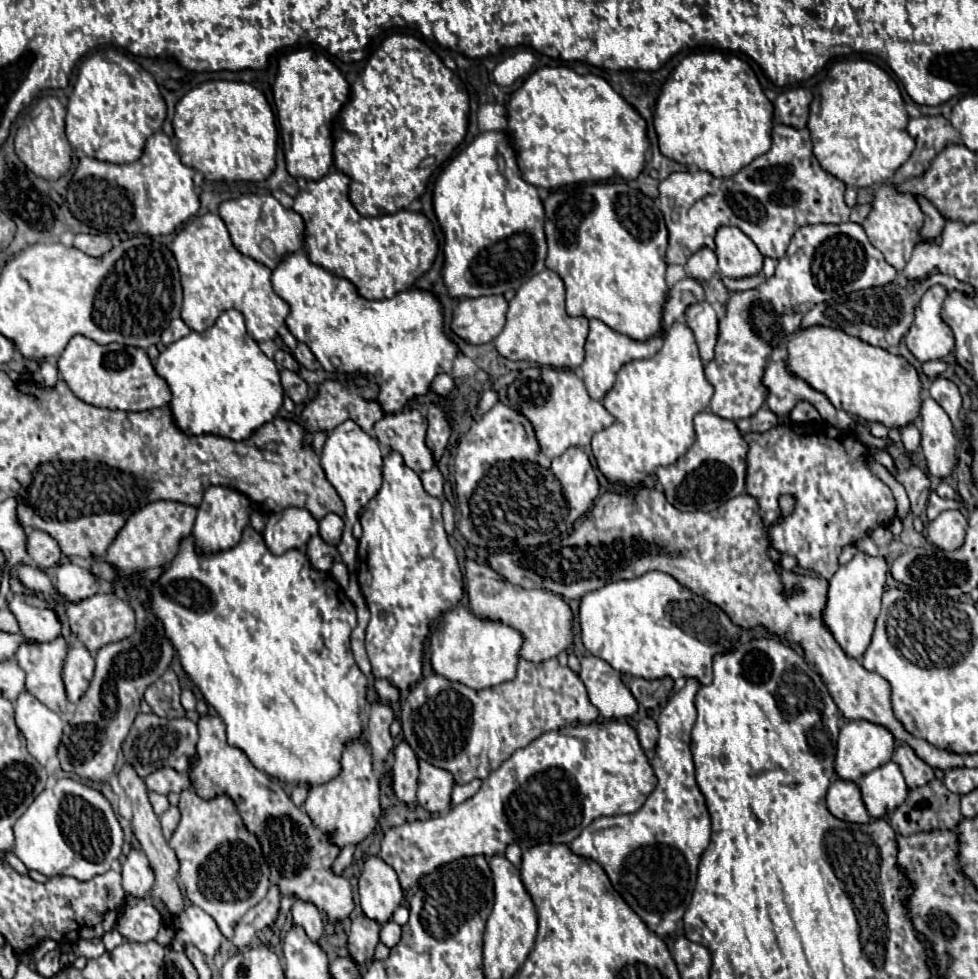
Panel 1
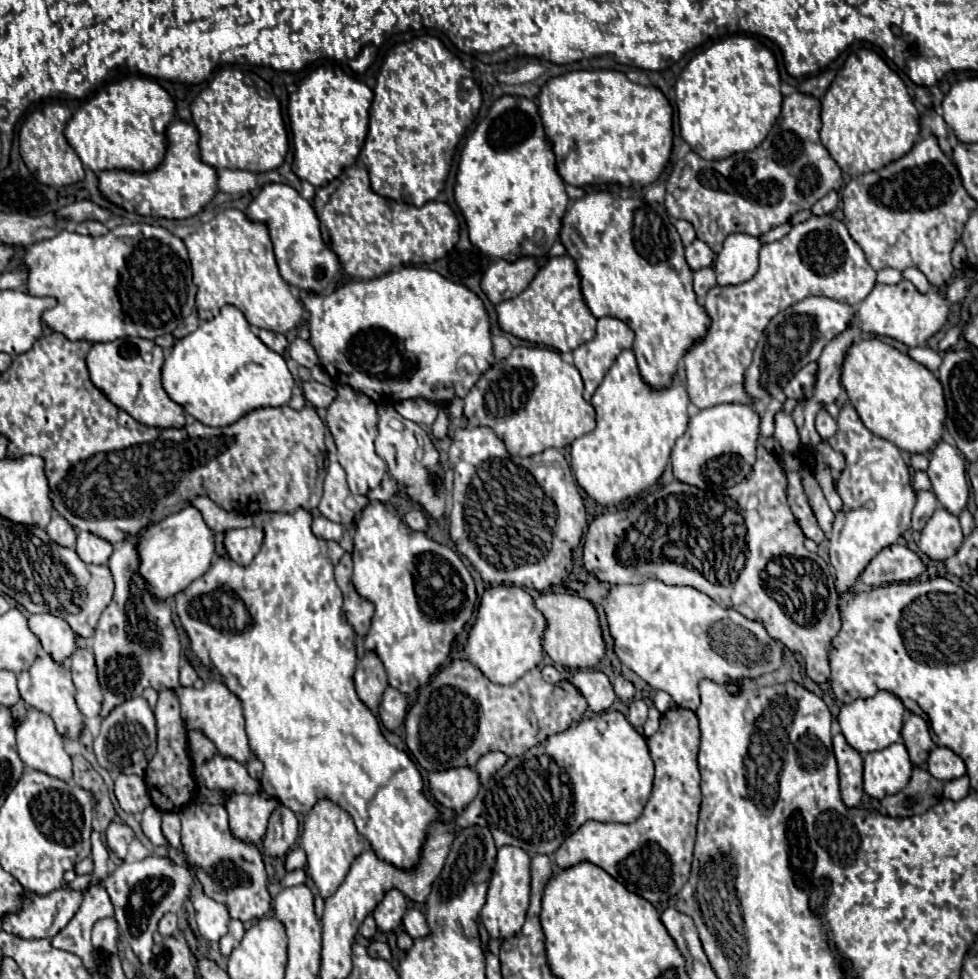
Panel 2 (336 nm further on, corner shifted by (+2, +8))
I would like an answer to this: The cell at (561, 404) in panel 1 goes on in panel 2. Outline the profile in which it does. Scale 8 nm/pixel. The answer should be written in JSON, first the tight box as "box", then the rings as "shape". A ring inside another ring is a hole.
{"box":[464,346,596,456],"shape":[[[518,346],[504,362],[492,366],[480,376],[480,380],[464,398],[464,416],[468,420],[468,426],[490,426],[496,432],[496,436],[506,444],[510,454],[534,456],[546,448],[564,448],[572,444],[576,438],[596,428],[596,410],[590,402],[584,400],[582,392],[584,384],[580,372],[574,364],[566,364],[560,352],[538,346]]]}

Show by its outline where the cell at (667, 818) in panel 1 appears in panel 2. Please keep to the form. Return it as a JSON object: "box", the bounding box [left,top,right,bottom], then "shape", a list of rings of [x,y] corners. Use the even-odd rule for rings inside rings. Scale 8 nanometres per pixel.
{"box":[554,706,702,906],"shape":[[[680,706],[670,708],[662,714],[658,732],[646,738],[646,744],[656,766],[656,778],[642,816],[630,824],[588,820],[564,840],[564,844],[554,852],[554,858],[558,868],[568,868],[584,860],[592,862],[604,868],[630,892],[658,906],[660,902],[672,900],[680,892],[692,870],[702,798],[700,772],[696,764],[700,744],[696,714]]]}

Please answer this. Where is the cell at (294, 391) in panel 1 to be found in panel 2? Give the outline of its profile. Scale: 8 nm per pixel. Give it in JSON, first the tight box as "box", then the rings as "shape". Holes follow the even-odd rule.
{"box":[302,380,336,408],"shape":[[[316,380],[302,382],[302,392],[308,402],[312,402],[316,408],[328,408],[336,396],[334,388],[328,388]]]}

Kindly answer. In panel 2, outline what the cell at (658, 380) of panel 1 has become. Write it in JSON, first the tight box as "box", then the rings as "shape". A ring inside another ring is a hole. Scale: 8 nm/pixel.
{"box":[572,350,688,506],"shape":[[[622,350],[590,402],[598,414],[596,428],[572,442],[572,470],[592,500],[616,506],[662,476],[674,442],[688,428],[686,378],[676,374],[670,386],[656,390],[642,380],[634,352]]]}

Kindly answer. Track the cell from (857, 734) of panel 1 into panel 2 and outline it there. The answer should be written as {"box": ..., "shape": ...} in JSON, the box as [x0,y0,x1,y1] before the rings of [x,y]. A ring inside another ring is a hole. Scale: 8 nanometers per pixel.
{"box":[838,692,904,754],"shape":[[[878,692],[874,698],[856,700],[852,704],[844,704],[838,714],[838,722],[842,726],[842,734],[846,742],[860,754],[868,754],[874,750],[884,750],[894,742],[900,742],[900,730],[904,722],[904,706],[900,698],[888,692]]]}

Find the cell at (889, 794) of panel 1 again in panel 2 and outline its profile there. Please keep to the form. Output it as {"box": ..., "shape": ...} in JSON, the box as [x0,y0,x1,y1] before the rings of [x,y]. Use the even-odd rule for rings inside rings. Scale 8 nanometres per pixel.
{"box":[864,744,912,800],"shape":[[[892,744],[884,750],[864,756],[864,792],[882,800],[900,792],[912,774],[912,764],[904,744]]]}

